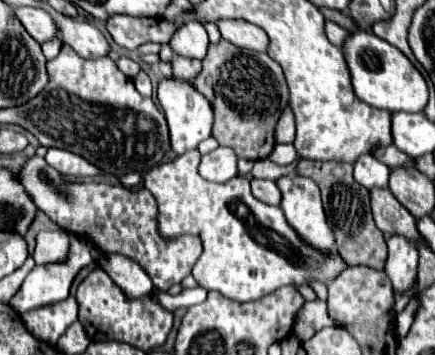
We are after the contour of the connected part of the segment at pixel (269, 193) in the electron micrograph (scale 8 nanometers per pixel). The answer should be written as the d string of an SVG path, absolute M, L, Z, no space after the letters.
M252 179L252 193L258 201L266 205L280 205L280 199L282 199L276 183L266 179Z

